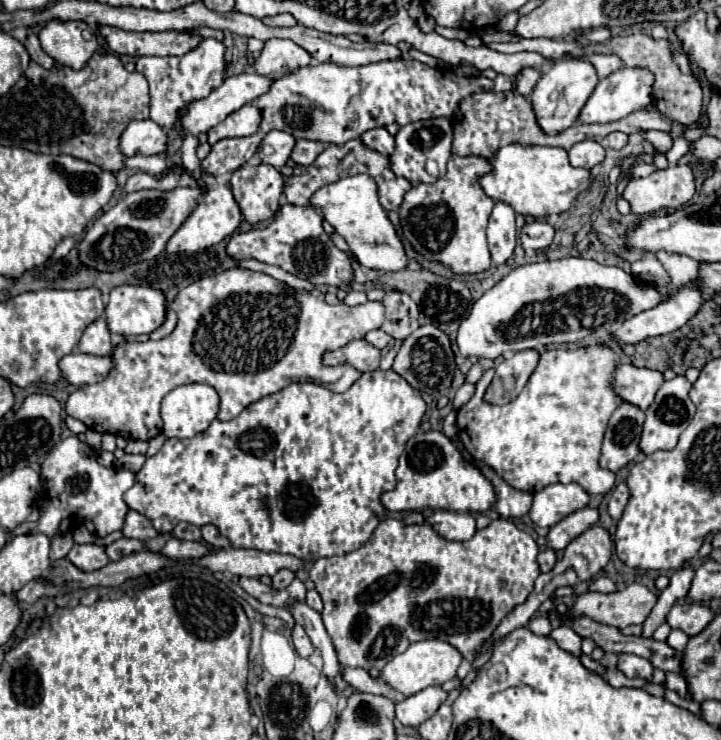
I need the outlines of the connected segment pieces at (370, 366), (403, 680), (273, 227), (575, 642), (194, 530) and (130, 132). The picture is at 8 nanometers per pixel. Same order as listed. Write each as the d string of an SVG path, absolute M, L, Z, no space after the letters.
M354 339L348 345L336 349L336 351L326 351L322 355L322 363L324 365L334 365L334 359L338 363L338 357L346 357L346 363L352 365L354 369L358 369L360 373L364 371L376 371L380 365L380 349L374 347L372 343L368 343L366 339Z
M436 639L418 641L418 643L412 643L404 653L396 655L380 671L380 679L404 695L414 695L430 685L442 685L444 681L454 679L460 661L462 661L460 651L452 645L448 645L446 641L436 641Z
M282 205L264 227L254 227L246 233L232 235L226 245L226 253L232 259L258 259L268 265L278 265L300 279L312 281L314 285L344 287L354 279L352 263L348 265L348 255L332 243L330 235L322 227L322 215L312 205Z
M554 627L552 629L552 633L550 633L550 637L562 647L562 649L566 649L566 651L570 651L572 655L580 655L582 651L580 651L580 641L582 641L582 637L578 635L578 633L572 633L572 629L568 629L568 627Z
M180 523L174 527L172 531L172 537L176 539L188 539L188 541L202 541L202 533L196 525L190 525L190 523Z
M150 119L130 121L120 135L120 151L126 157L134 155L164 155L166 153L166 131Z

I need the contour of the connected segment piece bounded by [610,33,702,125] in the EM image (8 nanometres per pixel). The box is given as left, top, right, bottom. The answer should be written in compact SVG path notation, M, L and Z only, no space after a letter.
M632 33L626 37L612 37L610 39L612 51L624 61L626 67L648 67L656 77L654 85L654 105L656 109L684 125L692 125L700 119L702 113L702 87L694 75L684 75L680 67L674 63L672 55L672 41L670 39L652 39L650 35Z

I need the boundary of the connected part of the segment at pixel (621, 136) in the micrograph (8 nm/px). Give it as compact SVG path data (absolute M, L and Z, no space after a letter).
M614 131L614 133L610 133L608 137L606 137L606 141L604 141L608 147L612 147L612 149L622 149L626 143L628 143L628 135L626 133L620 133L620 131Z

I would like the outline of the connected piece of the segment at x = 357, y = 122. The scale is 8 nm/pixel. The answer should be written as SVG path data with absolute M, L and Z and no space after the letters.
M400 57L360 67L344 67L336 63L318 63L300 67L272 81L270 89L256 99L262 123L254 135L240 139L224 139L212 145L210 153L200 161L208 175L224 175L242 167L258 149L264 135L272 129L290 133L296 139L312 139L342 145L362 133L386 127L391 123L408 125L420 119L454 117L458 103L482 91L492 91L494 81L486 77L458 77L452 69L432 69L420 61Z

